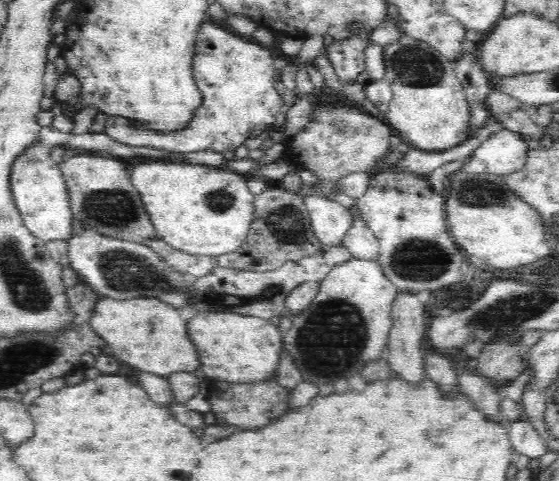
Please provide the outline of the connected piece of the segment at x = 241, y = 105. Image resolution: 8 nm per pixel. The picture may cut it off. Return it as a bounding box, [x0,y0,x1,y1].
[106,21,284,153]

